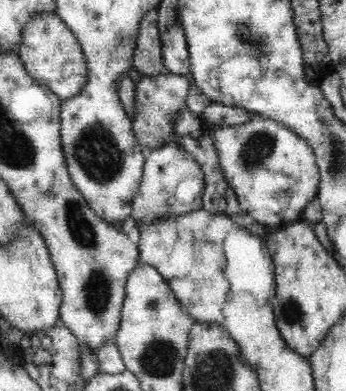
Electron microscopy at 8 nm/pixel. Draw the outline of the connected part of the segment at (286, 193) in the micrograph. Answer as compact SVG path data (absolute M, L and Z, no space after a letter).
M254 118L235 126L214 125L213 144L243 211L269 229L303 219L305 206L318 195L320 185L315 152L303 137L277 121Z

